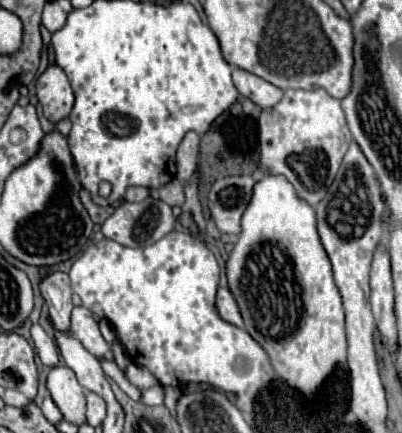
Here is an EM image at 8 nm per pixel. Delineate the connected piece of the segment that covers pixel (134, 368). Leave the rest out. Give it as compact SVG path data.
M131 364L127 370L125 370L125 376L131 384L135 384L139 390L145 390L145 388L151 388L155 384L159 384L159 380L145 368L145 366L137 366L137 364Z

